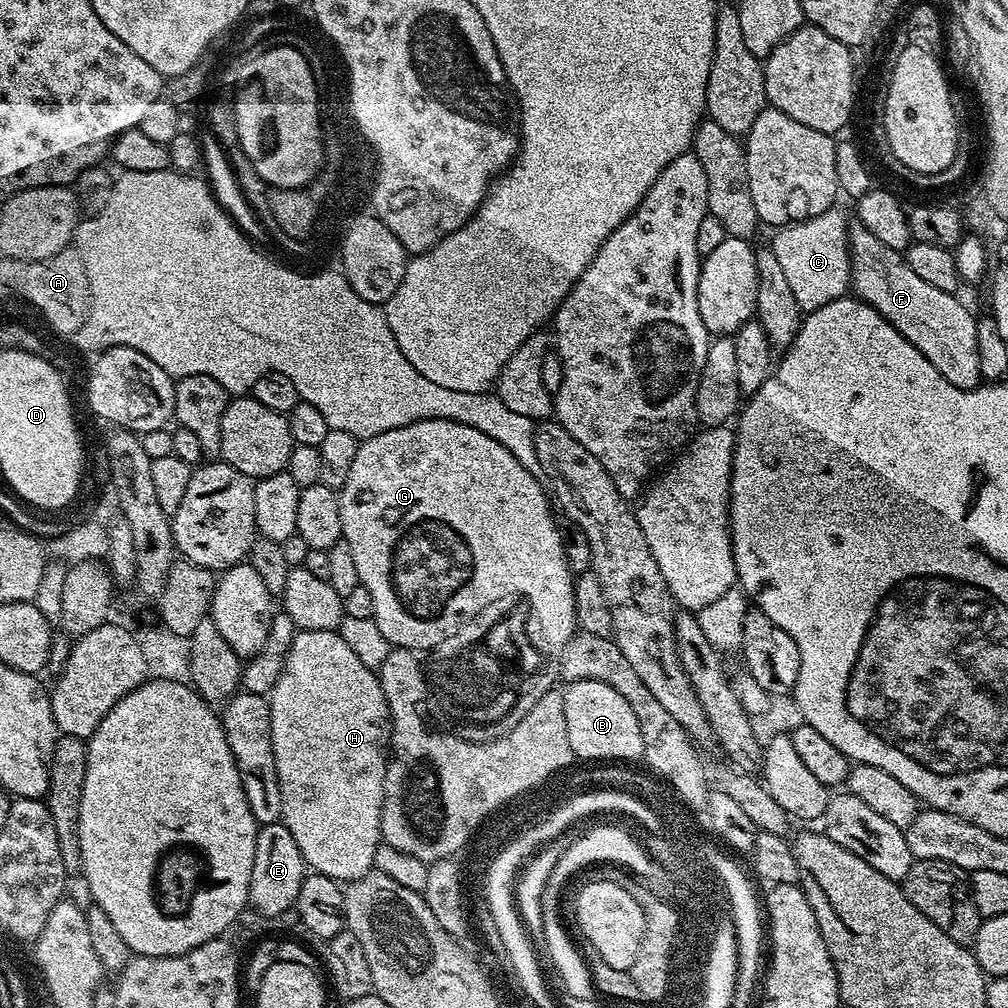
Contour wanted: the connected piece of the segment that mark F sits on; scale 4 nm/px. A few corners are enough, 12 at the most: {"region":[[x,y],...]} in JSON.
{"region":[[848,225],[850,288],[946,382],[980,387],[977,317]]}

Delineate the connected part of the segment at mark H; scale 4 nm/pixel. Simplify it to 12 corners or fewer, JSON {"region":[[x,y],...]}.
{"region":[[297,631],[268,700],[305,865],[373,871],[390,759],[380,677]]}

